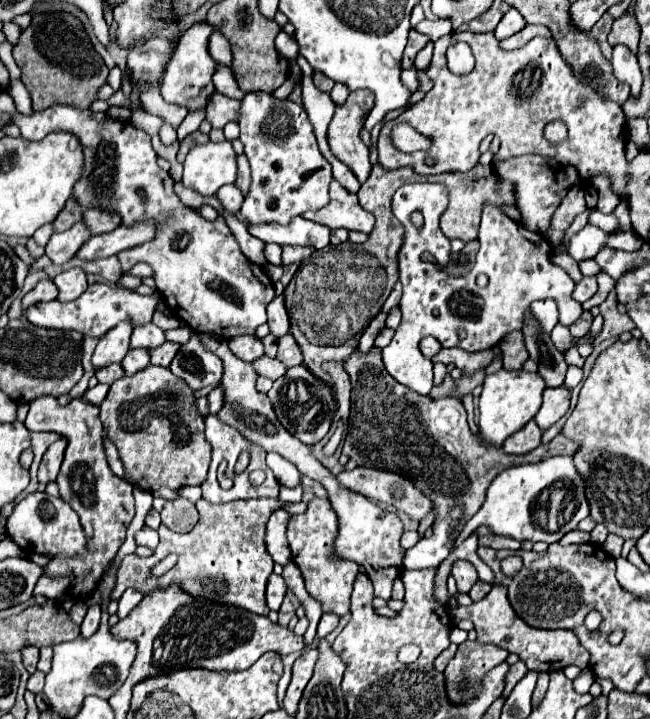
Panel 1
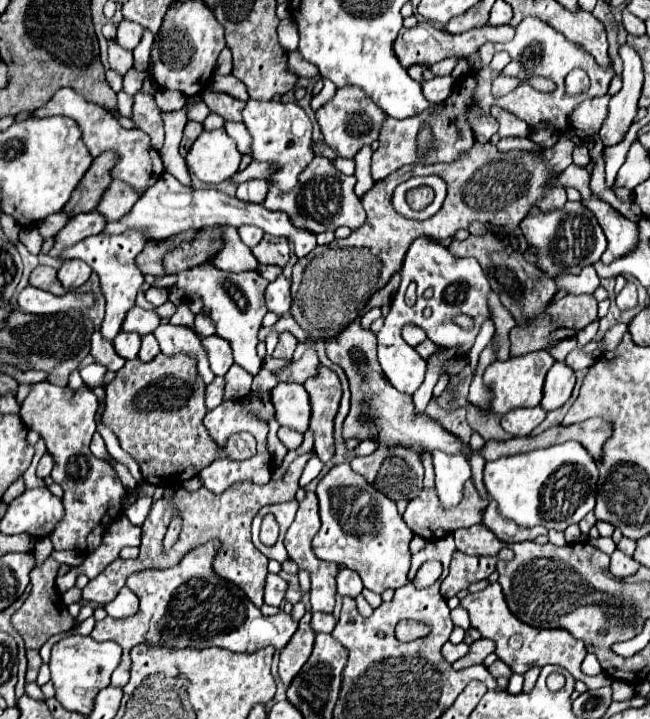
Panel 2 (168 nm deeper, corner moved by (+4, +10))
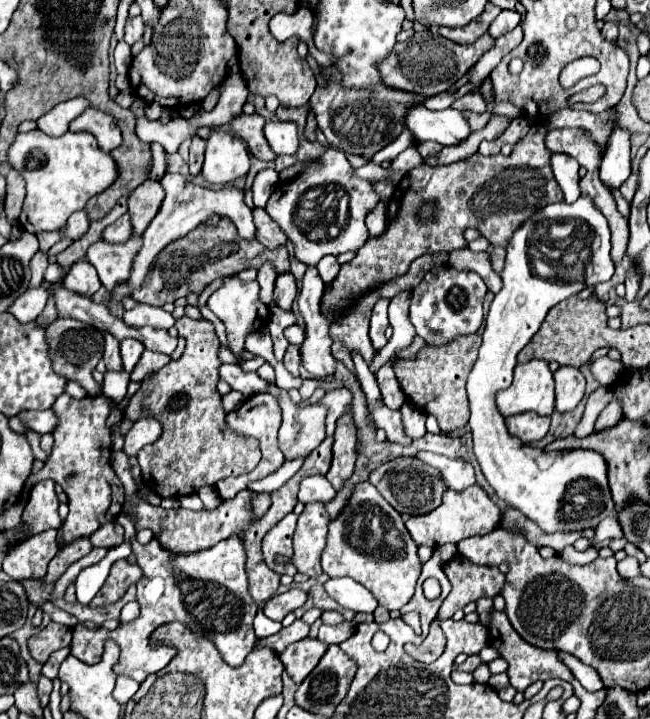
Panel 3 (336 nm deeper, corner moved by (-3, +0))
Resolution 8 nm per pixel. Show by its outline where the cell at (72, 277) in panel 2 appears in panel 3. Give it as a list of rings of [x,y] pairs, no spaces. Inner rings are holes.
[[[79,260],[69,268],[69,272],[63,280],[63,286],[77,292],[77,294],[91,296],[101,288],[101,282],[99,282],[95,268],[87,260]]]

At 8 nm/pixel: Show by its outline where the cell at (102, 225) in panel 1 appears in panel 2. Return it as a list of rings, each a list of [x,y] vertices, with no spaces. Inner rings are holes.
[[[112,180],[110,186],[104,190],[102,194],[102,202],[98,202],[96,210],[108,220],[114,222],[118,218],[122,218],[126,212],[130,212],[130,208],[134,206],[134,202],[140,198],[138,192],[134,192],[126,182],[122,180]]]

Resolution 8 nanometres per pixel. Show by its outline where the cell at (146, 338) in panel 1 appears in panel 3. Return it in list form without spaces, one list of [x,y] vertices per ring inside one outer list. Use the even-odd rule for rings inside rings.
[[[137,304],[133,310],[127,310],[123,314],[123,320],[129,326],[155,326],[165,330],[169,330],[175,324],[175,318],[169,312],[147,304]]]

